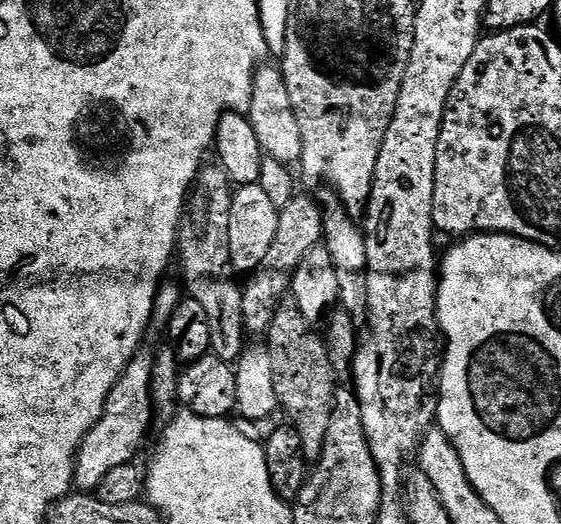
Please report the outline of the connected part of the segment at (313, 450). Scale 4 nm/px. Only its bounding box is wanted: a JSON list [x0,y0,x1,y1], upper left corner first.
[266,304,338,463]

